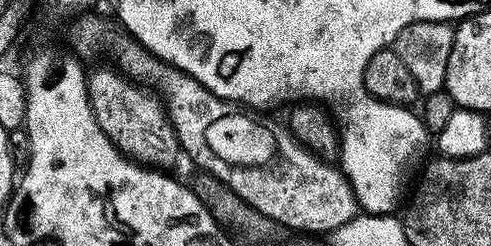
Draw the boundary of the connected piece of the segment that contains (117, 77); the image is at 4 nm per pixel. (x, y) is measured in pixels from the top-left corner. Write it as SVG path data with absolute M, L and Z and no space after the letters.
M109 69L89 71L86 79L86 97L104 136L131 162L151 168L170 168L166 166L180 158L180 147L162 99L121 70Z

